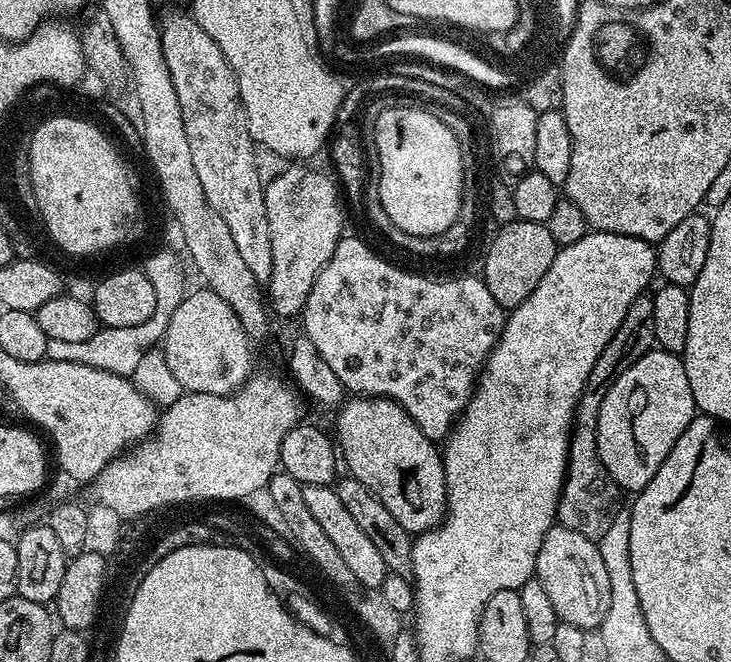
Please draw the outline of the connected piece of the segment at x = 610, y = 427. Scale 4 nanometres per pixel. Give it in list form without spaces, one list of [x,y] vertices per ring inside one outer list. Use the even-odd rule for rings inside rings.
[[[663,350],[647,352],[642,358],[634,361],[634,363],[616,379],[614,386],[610,386],[606,398],[602,398],[602,410],[598,410],[598,454],[602,458],[602,466],[606,466],[610,478],[614,478],[616,485],[625,493],[635,494],[641,492],[650,482],[650,478],[654,478],[654,474],[658,474],[658,466],[662,466],[662,462],[666,462],[670,450],[674,450],[674,442],[678,442],[678,438],[682,438],[686,426],[690,426],[690,422],[696,415],[698,415],[698,409],[694,402],[694,394],[690,394],[690,378],[686,378],[686,366],[684,365],[683,359],[675,352],[666,352]]]

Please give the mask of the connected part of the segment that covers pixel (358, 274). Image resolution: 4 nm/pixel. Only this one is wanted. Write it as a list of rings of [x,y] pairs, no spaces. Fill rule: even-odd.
[[[345,235],[338,242],[330,262],[326,262],[318,274],[310,298],[306,298],[302,332],[314,342],[326,366],[338,374],[338,382],[342,382],[349,393],[385,396],[387,400],[401,404],[426,438],[440,442],[464,413],[480,373],[484,371],[484,363],[502,334],[505,319],[506,309],[494,302],[494,294],[486,290],[479,275],[460,276],[457,280],[431,280],[383,260],[366,241]]]

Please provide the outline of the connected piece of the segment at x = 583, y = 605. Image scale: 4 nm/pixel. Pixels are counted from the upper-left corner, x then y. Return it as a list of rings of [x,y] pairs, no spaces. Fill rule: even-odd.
[[[554,526],[546,534],[546,538],[542,538],[534,579],[542,586],[542,590],[546,590],[546,595],[554,606],[556,619],[561,624],[585,630],[599,629],[600,623],[606,618],[606,610],[610,610],[610,577],[606,575],[606,566],[602,563],[600,545],[590,538],[582,538],[582,534],[574,530]]]

